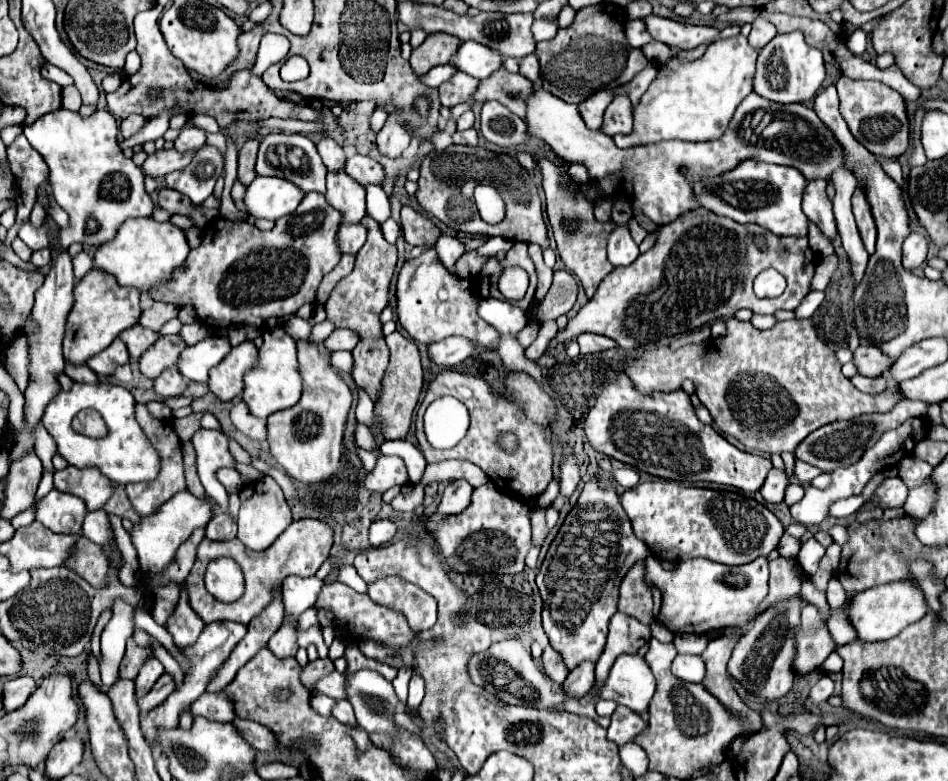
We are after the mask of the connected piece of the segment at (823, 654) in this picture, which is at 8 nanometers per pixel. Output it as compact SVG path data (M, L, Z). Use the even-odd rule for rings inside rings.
M812 606L802 608L800 626L794 634L794 644L796 656L792 660L792 670L796 676L814 672L828 658L828 654L836 650L828 626L820 620L820 614Z

